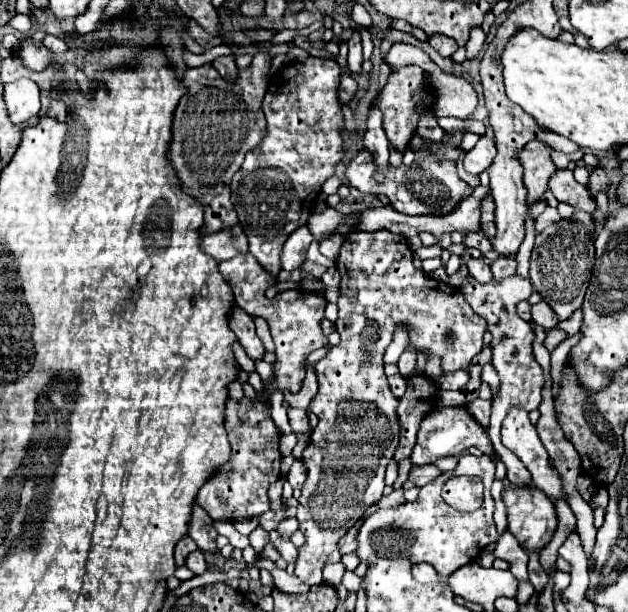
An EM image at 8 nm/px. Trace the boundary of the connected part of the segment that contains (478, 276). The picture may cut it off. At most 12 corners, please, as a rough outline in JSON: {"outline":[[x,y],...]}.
{"outline":[[480,259],[468,263],[478,283],[492,279],[490,267]]}

